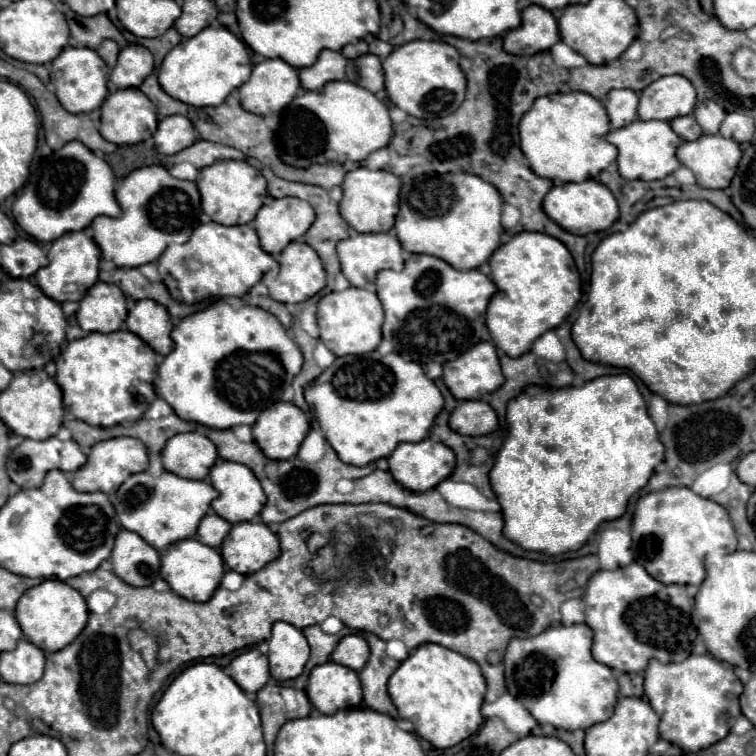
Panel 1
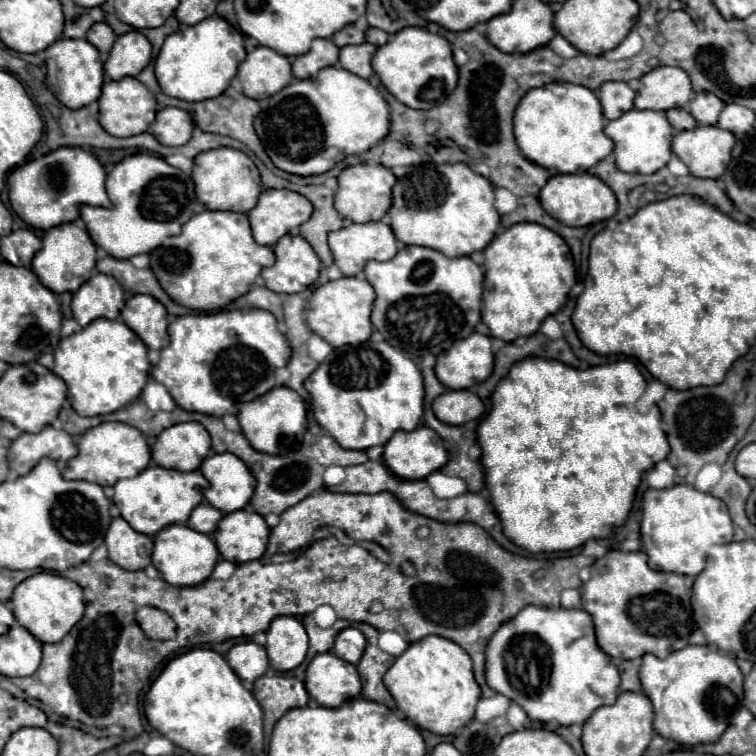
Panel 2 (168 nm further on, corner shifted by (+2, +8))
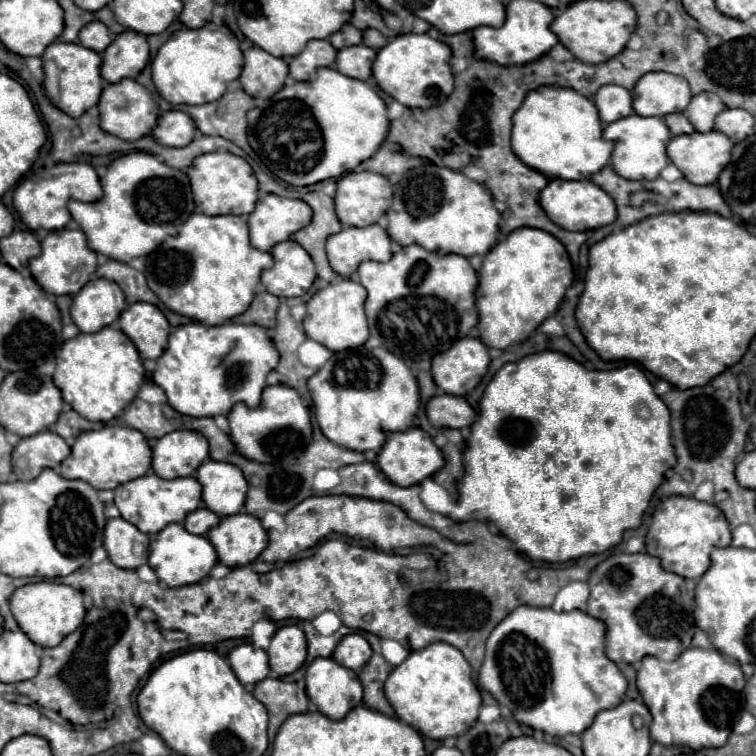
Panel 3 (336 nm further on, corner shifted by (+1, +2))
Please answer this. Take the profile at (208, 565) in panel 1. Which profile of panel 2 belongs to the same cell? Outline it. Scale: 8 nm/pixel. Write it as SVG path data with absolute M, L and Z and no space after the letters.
M168 525L166 529L154 535L154 551L152 551L152 565L162 573L162 579L170 585L178 587L192 587L206 581L218 563L220 553L210 535L198 533L188 525Z

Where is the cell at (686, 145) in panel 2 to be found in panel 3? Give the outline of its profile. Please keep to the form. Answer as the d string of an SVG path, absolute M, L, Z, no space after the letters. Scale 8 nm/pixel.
M721 131L677 135L667 145L669 159L679 167L687 181L699 185L717 183L719 173L731 161L733 141Z

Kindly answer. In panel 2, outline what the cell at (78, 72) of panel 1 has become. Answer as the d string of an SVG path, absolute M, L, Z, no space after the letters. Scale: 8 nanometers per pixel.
M58 39L44 51L48 57L56 61L58 67L58 101L68 109L80 109L90 105L100 97L102 81L104 81L104 67L100 59L100 51L90 45L90 41L74 41L74 39Z

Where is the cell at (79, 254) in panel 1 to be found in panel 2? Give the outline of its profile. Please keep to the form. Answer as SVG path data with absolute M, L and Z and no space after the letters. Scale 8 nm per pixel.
M64 223L46 231L42 239L42 249L32 259L32 271L50 291L74 293L82 283L86 283L92 277L94 263L96 263L96 245L92 243L86 229L78 227L76 223Z

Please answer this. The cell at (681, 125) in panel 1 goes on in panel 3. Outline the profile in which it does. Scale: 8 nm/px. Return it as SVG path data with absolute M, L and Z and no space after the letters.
M679 113L679 115L667 115L667 117L665 117L665 123L667 123L667 127L671 129L671 133L673 133L673 135L695 133L693 125L689 123L689 119L687 119L683 113Z

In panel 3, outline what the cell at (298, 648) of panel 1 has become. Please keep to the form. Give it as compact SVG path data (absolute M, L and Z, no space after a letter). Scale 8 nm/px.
M297 625L281 627L271 639L267 655L273 673L277 673L279 677L297 671L307 657L307 641L303 631Z

